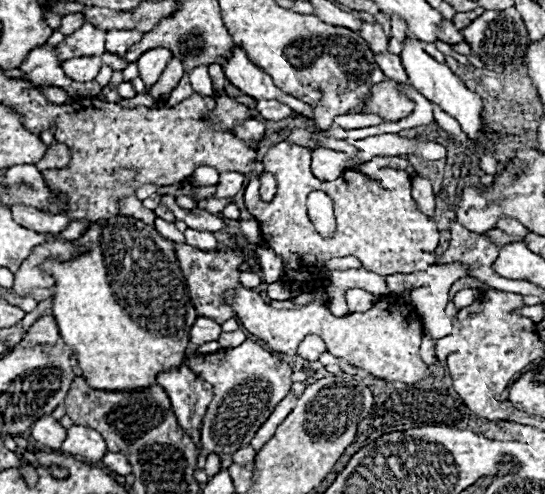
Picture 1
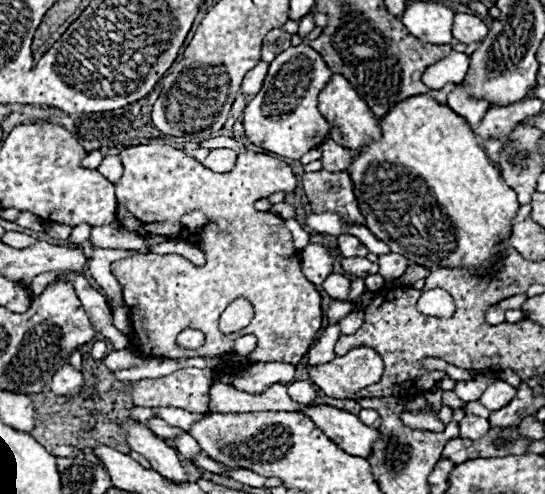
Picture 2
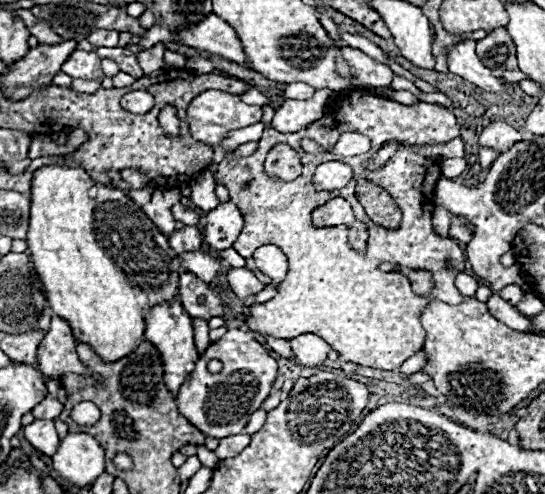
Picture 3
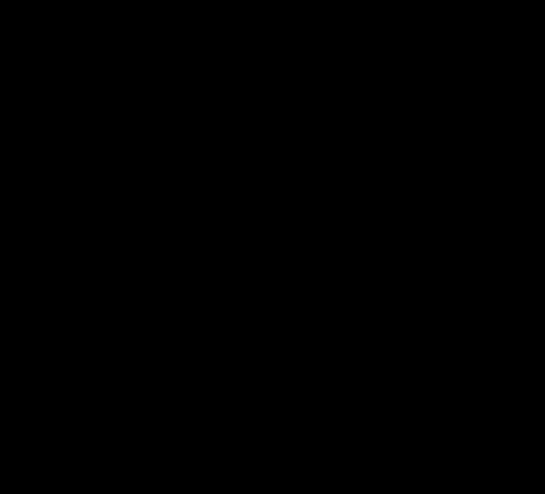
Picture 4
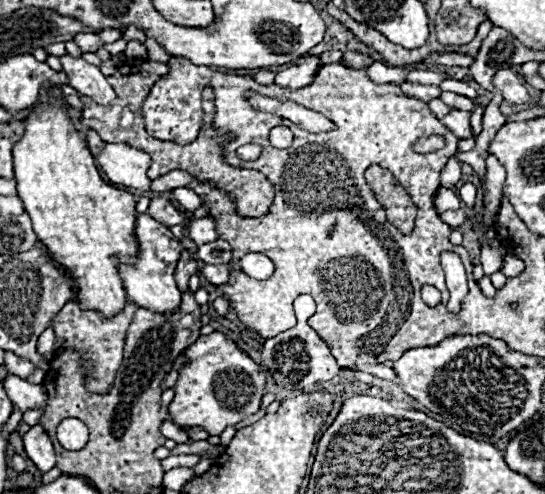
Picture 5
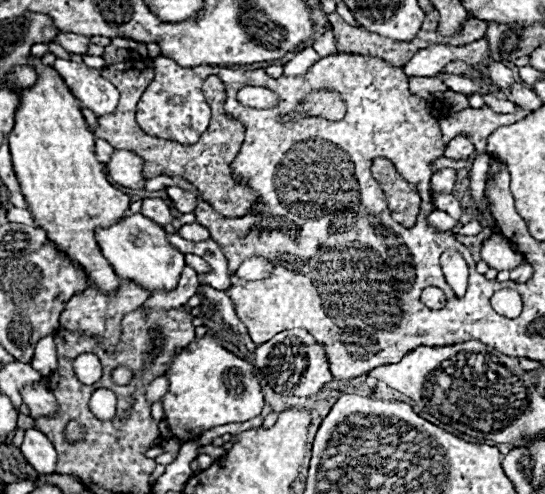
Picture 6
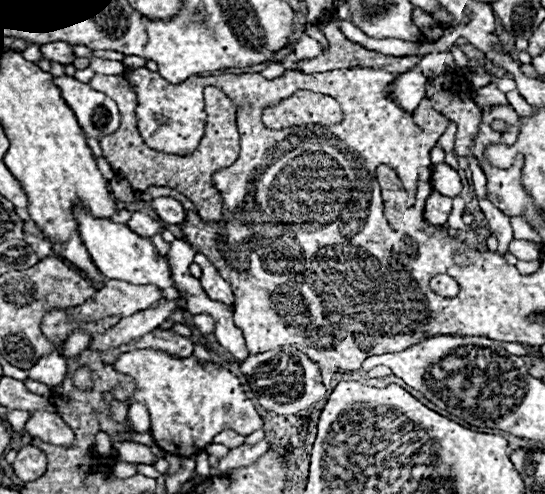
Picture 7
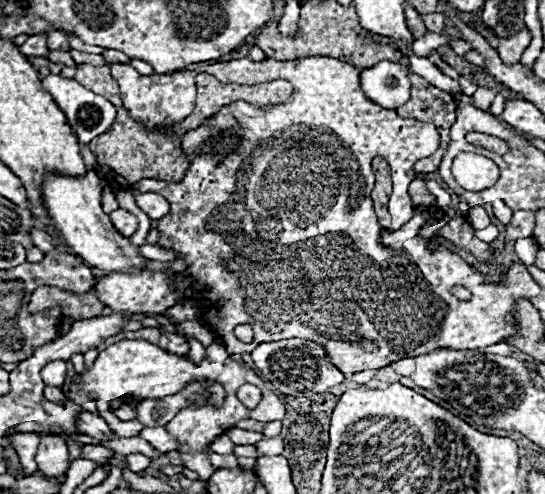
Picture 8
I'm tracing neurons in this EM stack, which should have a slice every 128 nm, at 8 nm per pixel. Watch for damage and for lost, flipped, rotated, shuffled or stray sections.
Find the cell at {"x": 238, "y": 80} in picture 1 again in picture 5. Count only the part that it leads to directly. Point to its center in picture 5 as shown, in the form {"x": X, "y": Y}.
{"x": 193, "y": 13}

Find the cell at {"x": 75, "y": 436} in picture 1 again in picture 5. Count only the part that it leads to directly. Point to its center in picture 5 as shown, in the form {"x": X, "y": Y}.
{"x": 72, "y": 493}

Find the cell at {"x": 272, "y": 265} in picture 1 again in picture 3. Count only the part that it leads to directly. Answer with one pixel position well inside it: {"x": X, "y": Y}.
{"x": 229, "y": 256}

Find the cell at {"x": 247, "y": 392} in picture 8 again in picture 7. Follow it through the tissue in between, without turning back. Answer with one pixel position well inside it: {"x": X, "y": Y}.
{"x": 228, "y": 438}

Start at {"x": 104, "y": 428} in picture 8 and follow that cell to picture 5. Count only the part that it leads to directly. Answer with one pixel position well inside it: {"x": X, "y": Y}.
{"x": 25, "y": 396}

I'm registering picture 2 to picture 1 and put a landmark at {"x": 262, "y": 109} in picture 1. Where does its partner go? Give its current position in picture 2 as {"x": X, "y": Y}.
{"x": 315, "y": 390}

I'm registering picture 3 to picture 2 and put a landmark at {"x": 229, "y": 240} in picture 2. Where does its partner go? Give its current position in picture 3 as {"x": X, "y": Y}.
{"x": 314, "y": 261}

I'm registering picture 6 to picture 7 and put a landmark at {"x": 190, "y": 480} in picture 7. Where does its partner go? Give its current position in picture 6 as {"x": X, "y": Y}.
{"x": 194, "y": 468}

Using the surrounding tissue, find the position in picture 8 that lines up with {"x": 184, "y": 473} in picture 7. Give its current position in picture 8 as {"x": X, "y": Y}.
{"x": 203, "y": 455}

